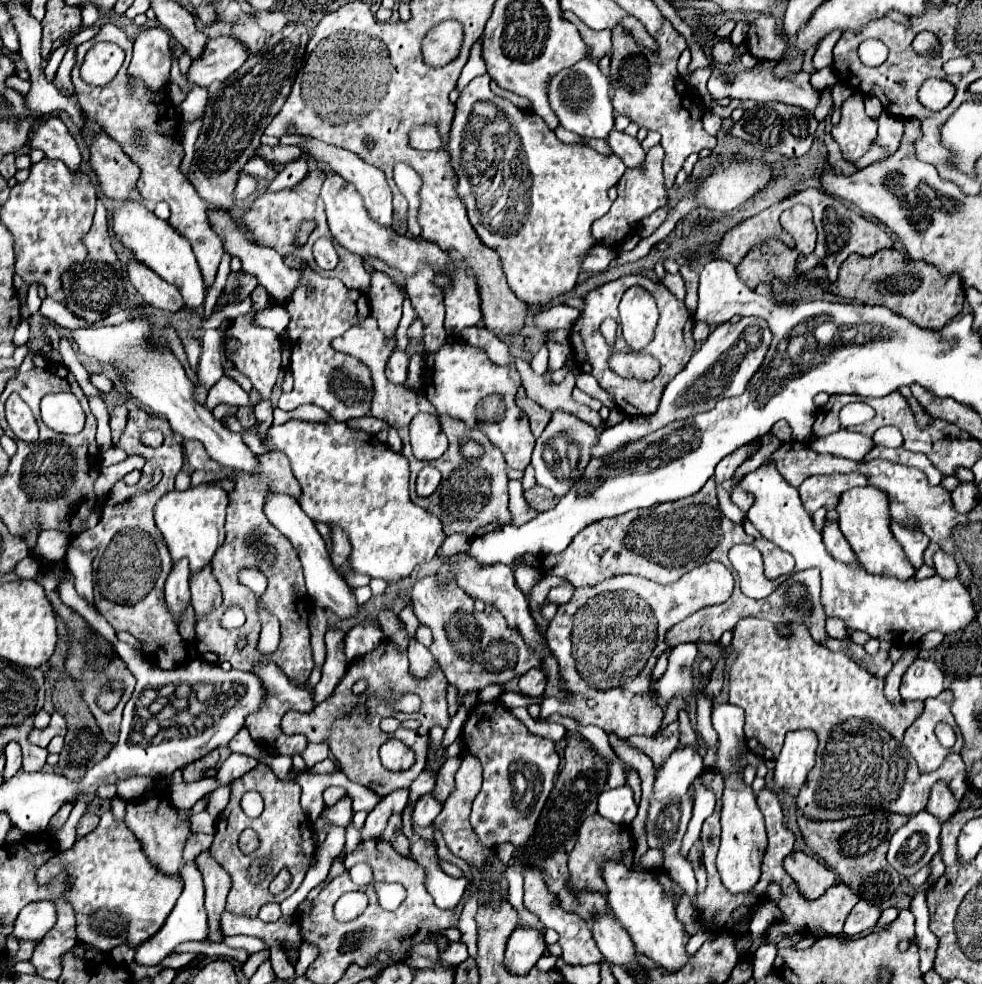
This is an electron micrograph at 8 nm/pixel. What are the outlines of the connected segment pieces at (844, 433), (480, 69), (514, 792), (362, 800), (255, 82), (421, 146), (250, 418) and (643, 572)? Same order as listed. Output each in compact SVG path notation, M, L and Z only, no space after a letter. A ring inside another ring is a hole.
M840 428L838 432L824 438L812 438L808 444L818 454L834 454L848 460L862 460L866 452L874 446L872 438L850 432L846 428Z
M476 42L476 44L472 46L470 60L468 60L468 64L464 66L464 70L462 70L460 78L458 78L458 90L464 90L464 88L468 86L468 82L474 80L476 76L486 74L486 64L484 64L484 60L482 60L482 56L480 56L480 48L482 48L480 42Z
M478 700L462 726L460 738L464 740L464 752L478 758L484 770L484 784L474 798L470 816L480 842L488 846L510 842L516 850L522 850L536 830L536 822L542 814L560 766L560 756L554 742L530 734L500 700ZM516 774L522 774L520 778L524 778L526 788L516 786Z
M358 784L348 786L348 788L346 788L346 792L348 792L348 796L352 798L354 812L358 812L358 808L360 808L360 806L364 806L362 810L372 810L372 808L380 802L380 798L378 798L378 796L374 796L374 792L372 792L370 788L364 788L364 786L358 786Z
M296 22L286 24L284 30L276 32L268 40L268 44L264 48L260 48L260 52L250 56L244 66L240 66L228 80L224 80L220 84L220 88L212 94L212 106L208 100L208 106L206 106L204 118L202 118L202 130L200 130L200 136L194 144L194 160L192 160L190 172L188 172L188 180L196 188L200 198L206 202L208 212L210 210L224 210L224 212L232 210L232 206L234 206L232 194L234 194L238 176L244 172L246 162L250 158L258 156L258 148L262 144L260 138L262 138L266 126L272 122L272 118L284 106L284 102L290 94L290 88L294 84L294 78L300 72L300 66L304 64L304 52L306 52L308 40L310 40L310 36L308 36L306 26L296 24Z
M434 124L418 125L410 132L410 146L416 150L444 150L444 140Z
M240 406L238 412L236 412L236 418L244 428L252 428L254 422L256 422L256 418L252 414L252 408L248 408L248 406Z
M710 478L704 488L690 498L664 502L648 510L634 510L626 516L602 520L598 526L592 526L592 530L578 534L564 552L546 554L542 560L546 574L552 572L554 576L566 578L574 586L594 586L604 578L618 574L636 574L664 584L678 580L688 572L688 566L694 564L708 560L730 564L728 550L742 542L756 546L764 560L794 560L788 552L780 550L770 540L750 538L740 524L728 520L718 506L716 484Z

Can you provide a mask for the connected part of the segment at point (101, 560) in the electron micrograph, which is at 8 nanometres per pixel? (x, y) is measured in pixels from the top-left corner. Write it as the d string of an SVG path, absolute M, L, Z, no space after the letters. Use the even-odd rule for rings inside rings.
M132 408L128 412L126 430L122 432L120 440L116 442L116 448L122 448L128 456L138 454L138 456L146 458L140 482L136 486L126 486L122 480L118 480L106 494L100 522L94 528L80 534L80 538L72 540L70 548L80 546L86 552L98 550L98 556L94 558L94 604L96 604L96 608L112 624L114 630L126 630L138 642L142 642L144 654L148 658L152 658L156 662L156 666L174 670L188 660L188 650L186 650L186 642L178 634L176 622L174 622L172 614L168 614L168 606L164 602L164 582L172 570L172 558L168 554L168 548L164 546L164 538L162 538L160 530L154 524L154 506L168 490L174 488L174 478L184 464L182 438L168 426L166 418L150 416L144 410ZM148 428L162 430L164 444L160 448L148 448L140 442L140 434ZM154 466L160 466L164 476L154 490L144 492L144 486L152 480ZM138 592L148 592L148 594L138 600L136 598Z

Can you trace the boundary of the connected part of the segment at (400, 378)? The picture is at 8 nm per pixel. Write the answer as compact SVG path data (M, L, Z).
M396 350L386 366L386 376L390 382L394 384L404 384L406 382L406 374L408 374L408 362L410 362L410 354Z

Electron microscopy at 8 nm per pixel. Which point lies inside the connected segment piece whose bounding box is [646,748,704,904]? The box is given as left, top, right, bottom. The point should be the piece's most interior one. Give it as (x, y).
(670, 810)

